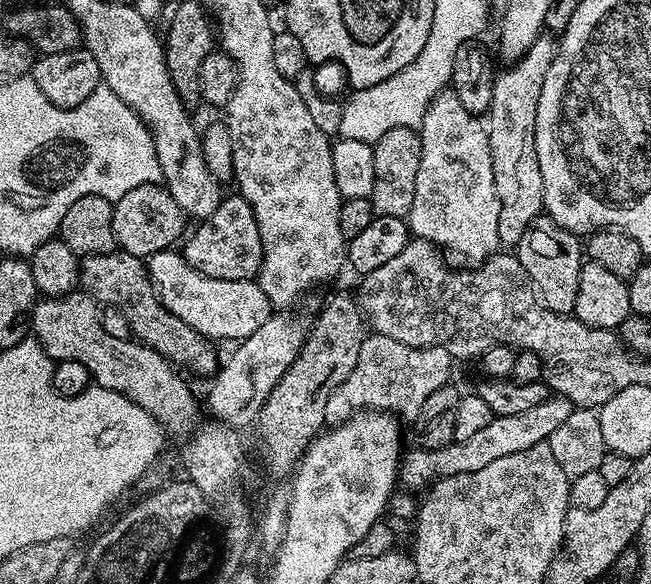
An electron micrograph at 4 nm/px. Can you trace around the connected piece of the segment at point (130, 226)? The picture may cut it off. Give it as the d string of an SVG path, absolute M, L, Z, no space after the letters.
M163 183L134 186L134 190L122 194L119 200L115 201L112 205L112 221L114 222L114 238L116 239L117 245L119 245L123 251L141 258L153 256L155 252L169 251L169 249L175 245L172 243L174 243L176 239L179 241L186 232L186 227L184 228L184 223L186 223L184 210L182 206L174 200Z

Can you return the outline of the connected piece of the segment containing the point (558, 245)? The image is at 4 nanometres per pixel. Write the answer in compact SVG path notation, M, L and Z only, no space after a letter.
M541 214L534 217L526 234L522 234L520 241L514 245L514 255L522 262L522 270L526 270L536 295L547 308L555 312L572 314L576 311L582 263L582 244L576 240L579 240L577 233L567 232L547 214Z

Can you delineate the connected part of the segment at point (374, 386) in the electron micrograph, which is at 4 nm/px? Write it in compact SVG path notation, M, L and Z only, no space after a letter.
M365 335L354 370L350 370L346 382L342 382L334 394L330 394L330 402L326 402L326 421L335 426L361 410L383 410L405 421L415 421L422 402L451 381L448 379L452 376L452 364L454 357L444 348L415 348L394 342L394 338Z

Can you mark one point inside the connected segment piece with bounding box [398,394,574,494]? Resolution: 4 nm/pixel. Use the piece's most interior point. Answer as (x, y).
(510, 434)

